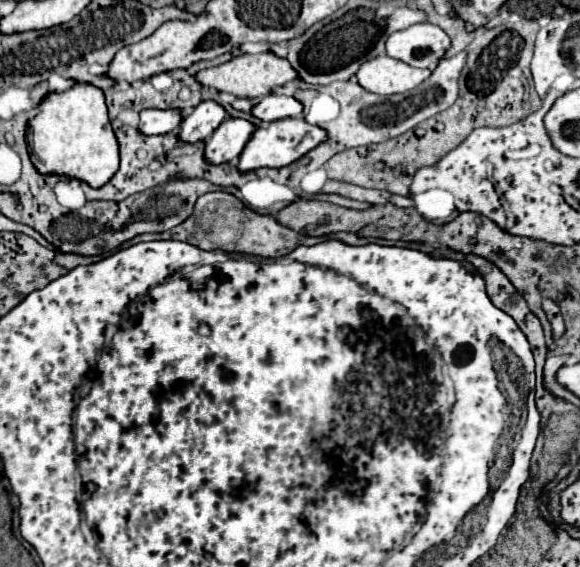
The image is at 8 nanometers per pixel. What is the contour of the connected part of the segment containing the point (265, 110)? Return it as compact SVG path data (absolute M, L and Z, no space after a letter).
M269 94L269 96L261 98L261 102L251 112L253 112L253 116L257 116L261 120L269 120L271 122L271 120L281 120L281 118L301 116L303 114L303 106L293 96Z

